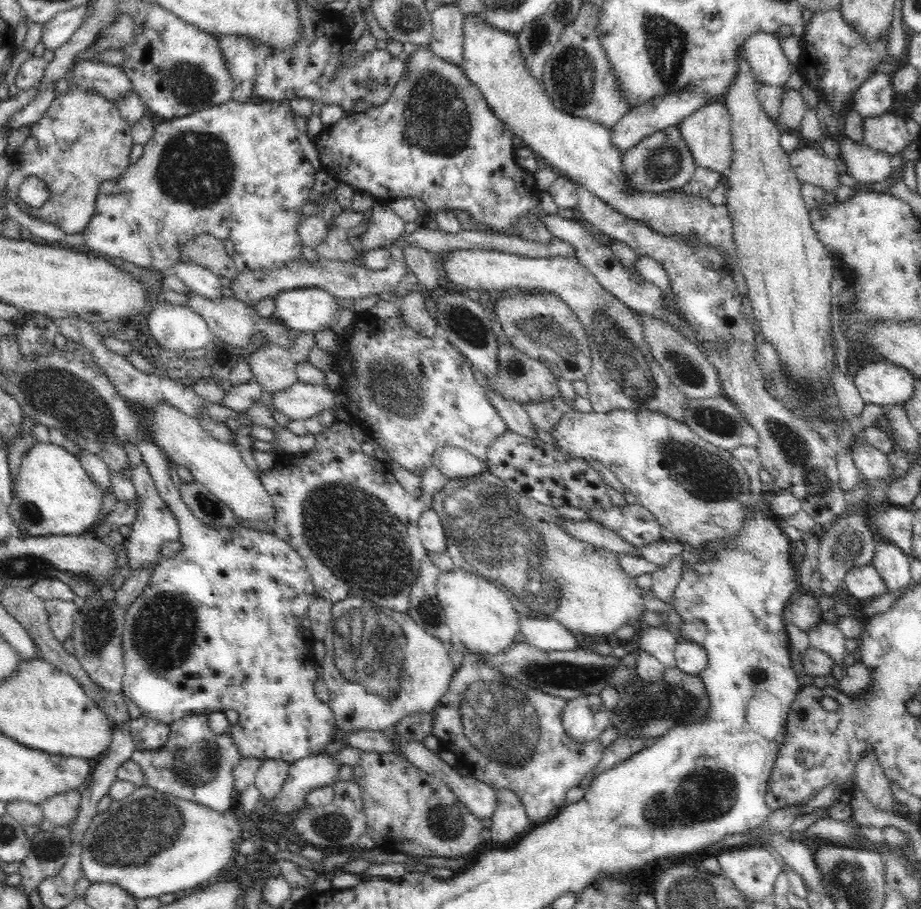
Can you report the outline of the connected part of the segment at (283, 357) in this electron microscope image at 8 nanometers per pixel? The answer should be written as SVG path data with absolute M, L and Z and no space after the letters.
M274 343L264 344L248 357L252 378L269 393L285 391L297 381L297 362L290 350Z

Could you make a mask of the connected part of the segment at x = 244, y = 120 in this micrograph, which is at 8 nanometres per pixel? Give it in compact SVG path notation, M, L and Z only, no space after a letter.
M230 99L224 104L198 110L181 118L158 121L154 135L144 144L140 158L135 163L131 163L120 178L113 181L106 180L98 186L94 214L88 222L88 226L86 226L86 230L82 232L85 249L90 248L92 253L98 250L98 252L106 254L108 257L119 257L122 261L128 261L137 267L148 268L152 271L163 271L171 266L174 267L178 262L181 246L184 246L186 242L199 234L210 233L220 241L224 239L232 240L235 246L235 254L232 258L237 271L282 268L288 262L300 260L303 257L300 251L302 242L297 233L297 222L300 217L304 216L301 212L301 206L309 202L309 194L317 170L312 167L300 147L300 142L296 138L297 127L292 115L291 106L286 100L274 102L265 99L262 103L254 104L251 102L236 102L236 100Z

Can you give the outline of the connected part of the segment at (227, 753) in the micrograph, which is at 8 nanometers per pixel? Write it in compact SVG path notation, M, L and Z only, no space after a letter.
M202 714L179 718L169 725L169 729L171 735L161 748L136 749L132 753L131 759L144 773L147 786L182 800L197 802L220 814L235 807L232 769L243 756L230 734L214 734L208 727L208 715Z

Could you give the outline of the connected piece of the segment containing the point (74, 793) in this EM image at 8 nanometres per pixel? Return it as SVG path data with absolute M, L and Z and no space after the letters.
M72 789L65 793L55 794L39 804L43 816L54 826L67 825L75 822L79 814L81 791Z

